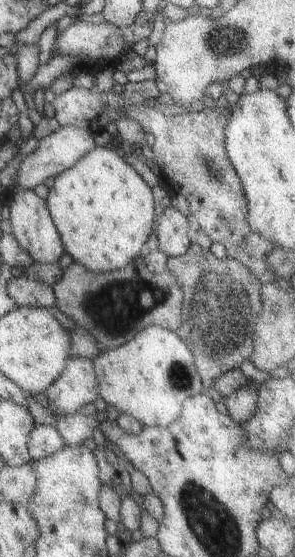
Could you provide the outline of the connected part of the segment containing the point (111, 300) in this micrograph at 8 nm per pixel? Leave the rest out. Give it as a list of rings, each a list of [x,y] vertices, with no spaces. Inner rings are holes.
[[[139,255],[124,267],[112,271],[91,272],[81,265],[72,262],[59,276],[59,280],[51,285],[56,307],[66,317],[71,318],[77,327],[88,330],[94,336],[99,350],[106,351],[131,340],[140,330],[149,325],[176,331],[182,323],[182,292],[174,281],[174,276],[167,270],[152,273],[146,269]]]

